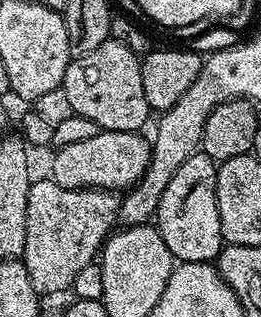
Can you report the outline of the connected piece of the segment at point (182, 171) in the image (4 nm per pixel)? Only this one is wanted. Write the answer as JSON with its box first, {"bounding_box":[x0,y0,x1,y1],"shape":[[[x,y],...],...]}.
{"bounding_box":[154,150,224,264],"shape":[[[203,150],[196,152],[170,178],[158,210],[154,217],[156,232],[166,242],[173,261],[182,264],[211,264],[224,247],[222,222],[218,218],[218,198],[216,197],[217,161],[211,160]]]}

